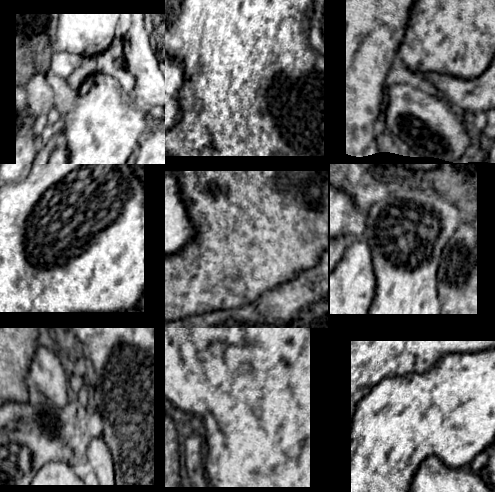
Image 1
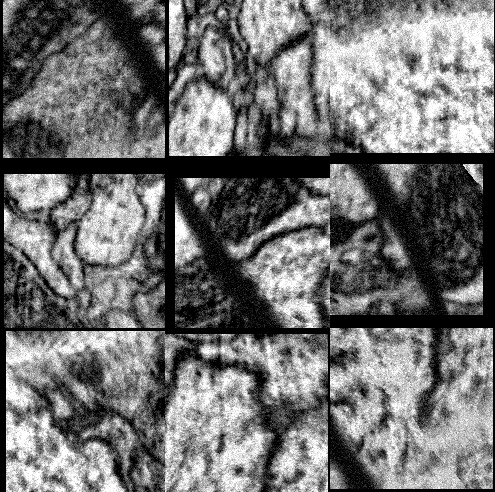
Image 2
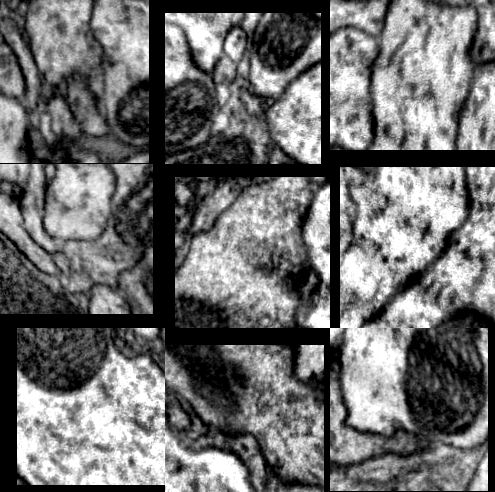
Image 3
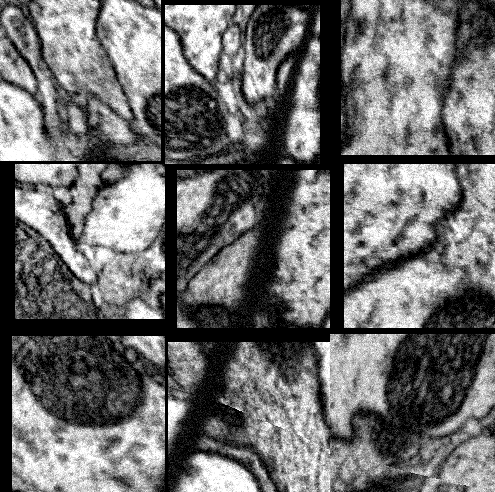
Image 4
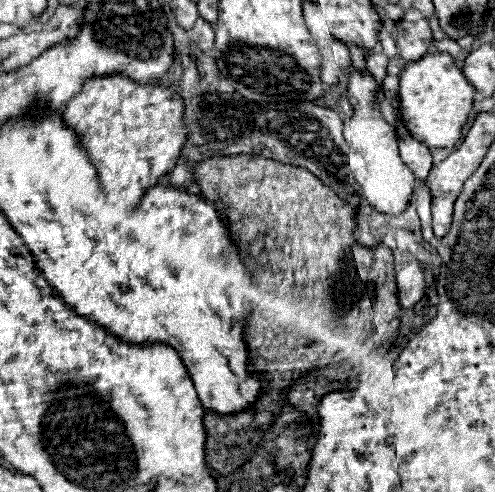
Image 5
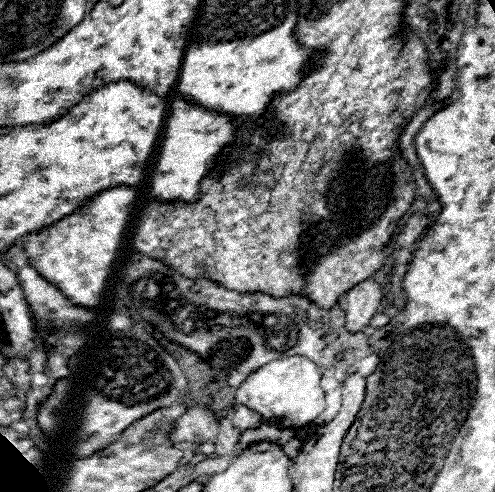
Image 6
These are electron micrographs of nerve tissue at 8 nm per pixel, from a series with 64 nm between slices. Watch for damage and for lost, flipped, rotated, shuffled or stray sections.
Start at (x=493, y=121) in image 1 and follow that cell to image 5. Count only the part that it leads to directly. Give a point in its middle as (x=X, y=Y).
(x=184, y=10)

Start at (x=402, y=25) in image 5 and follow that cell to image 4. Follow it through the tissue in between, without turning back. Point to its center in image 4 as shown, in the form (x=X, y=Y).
(x=6, y=62)

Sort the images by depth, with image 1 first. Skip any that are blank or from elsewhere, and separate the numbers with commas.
1, 6, 4, 3, 2, 5

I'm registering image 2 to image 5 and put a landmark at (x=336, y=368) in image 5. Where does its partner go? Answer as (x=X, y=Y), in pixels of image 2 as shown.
(x=78, y=411)

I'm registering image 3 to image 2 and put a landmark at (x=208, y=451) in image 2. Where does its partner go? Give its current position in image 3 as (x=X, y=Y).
(x=415, y=110)

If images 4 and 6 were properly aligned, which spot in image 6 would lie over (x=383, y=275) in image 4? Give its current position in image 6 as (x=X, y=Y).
(x=204, y=92)

